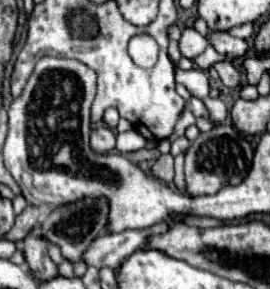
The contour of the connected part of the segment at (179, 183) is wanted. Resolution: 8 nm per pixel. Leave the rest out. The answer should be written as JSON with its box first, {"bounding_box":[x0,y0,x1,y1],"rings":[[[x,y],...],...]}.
{"bounding_box":[174,153,186,191],"rings":[[[184,153],[176,155],[176,165],[174,165],[174,185],[178,191],[186,191],[186,183],[184,183]]]}

